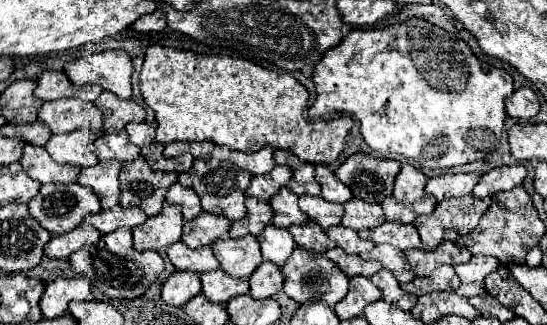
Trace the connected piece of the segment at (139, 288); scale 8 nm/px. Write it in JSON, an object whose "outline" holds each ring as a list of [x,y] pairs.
{"outline":[[[119,228],[111,234],[103,234],[97,244],[83,246],[75,254],[71,254],[69,262],[77,274],[81,274],[87,282],[91,282],[95,288],[99,288],[107,298],[137,298],[137,296],[141,296],[165,268],[163,258],[155,250],[137,252],[133,248],[131,232],[125,228]]]}

